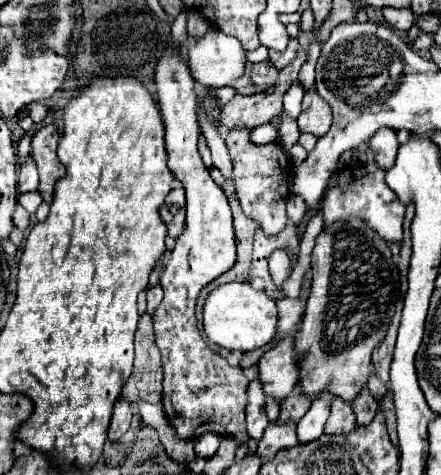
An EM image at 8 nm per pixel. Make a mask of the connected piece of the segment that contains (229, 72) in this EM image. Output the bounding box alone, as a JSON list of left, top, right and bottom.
[187,26,247,86]

